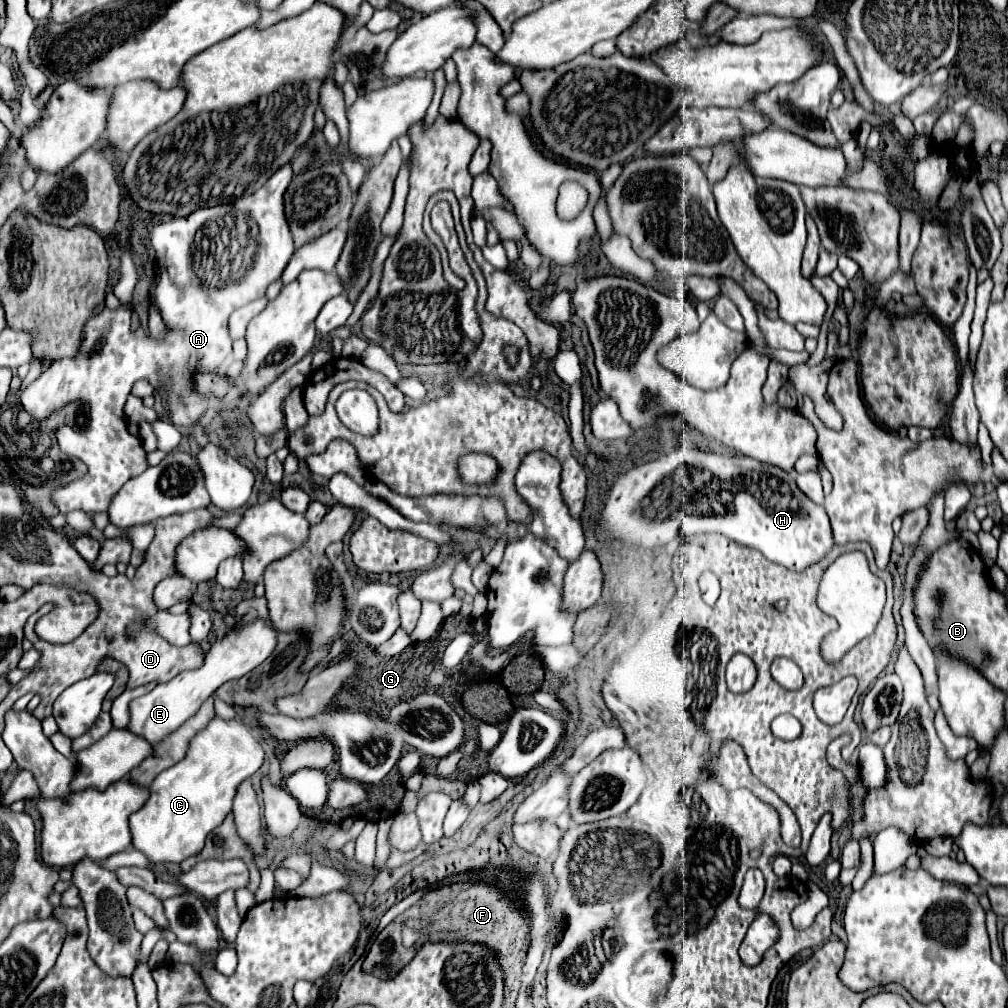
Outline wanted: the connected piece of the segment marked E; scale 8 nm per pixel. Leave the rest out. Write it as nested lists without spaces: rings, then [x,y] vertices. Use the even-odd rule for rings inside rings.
[[[255,619],[253,623],[245,627],[235,627],[223,635],[221,641],[213,643],[211,649],[205,653],[205,661],[197,669],[189,669],[173,677],[171,681],[157,685],[151,693],[135,699],[131,703],[131,723],[129,729],[137,735],[145,735],[147,741],[157,743],[171,735],[175,729],[179,729],[187,719],[191,719],[199,707],[227,681],[239,679],[259,667],[277,643],[277,629],[267,623],[265,619]]]

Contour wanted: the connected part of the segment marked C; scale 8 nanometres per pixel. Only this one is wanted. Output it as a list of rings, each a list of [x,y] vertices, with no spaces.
[[[215,717],[203,731],[199,731],[191,739],[185,759],[155,777],[155,781],[149,785],[149,801],[129,817],[133,847],[143,851],[151,863],[181,863],[183,859],[197,855],[203,849],[209,831],[213,831],[231,811],[237,787],[263,765],[265,739],[261,731],[261,727],[251,727],[239,719],[227,721],[221,717]]]

